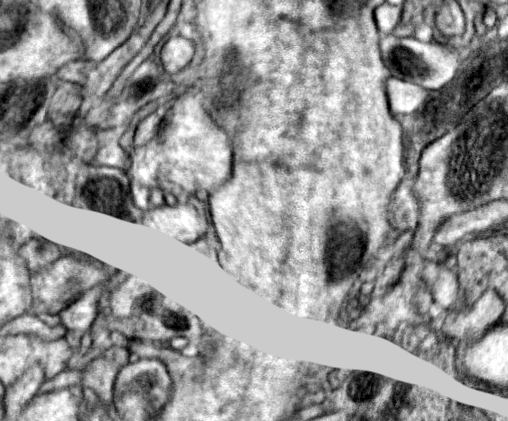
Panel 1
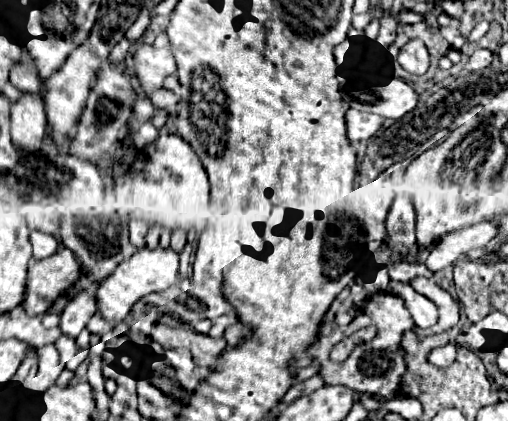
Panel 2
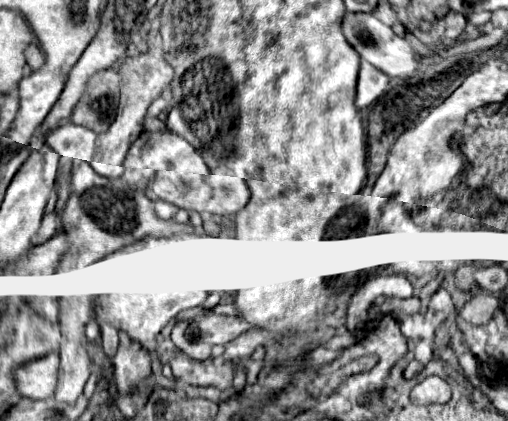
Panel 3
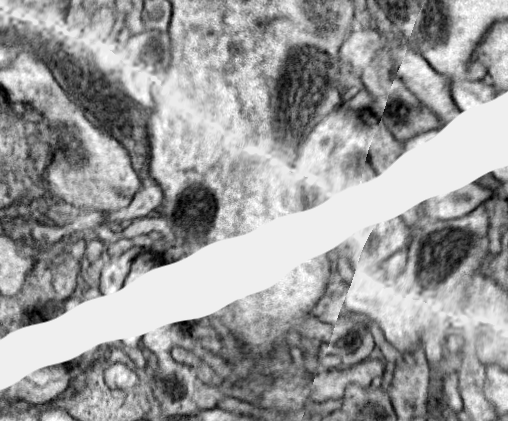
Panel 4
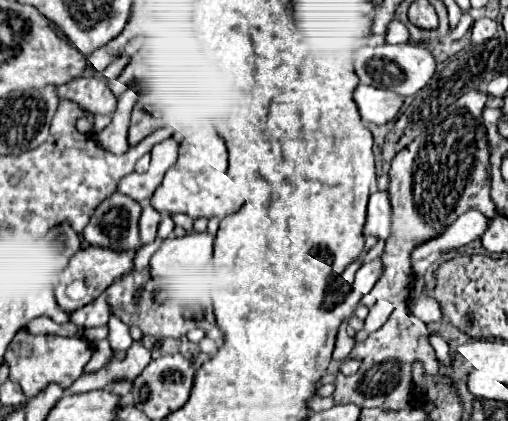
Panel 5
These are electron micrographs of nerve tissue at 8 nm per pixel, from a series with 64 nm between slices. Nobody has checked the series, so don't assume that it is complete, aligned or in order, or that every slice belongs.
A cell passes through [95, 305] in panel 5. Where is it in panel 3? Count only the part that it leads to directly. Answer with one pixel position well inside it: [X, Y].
[109, 335]

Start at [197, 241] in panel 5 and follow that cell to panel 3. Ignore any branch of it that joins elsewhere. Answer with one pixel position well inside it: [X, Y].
[140, 310]

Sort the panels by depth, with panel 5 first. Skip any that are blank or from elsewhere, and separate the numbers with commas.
5, 1, 2, 4, 3

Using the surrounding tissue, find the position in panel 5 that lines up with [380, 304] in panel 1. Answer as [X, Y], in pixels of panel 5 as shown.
[375, 332]

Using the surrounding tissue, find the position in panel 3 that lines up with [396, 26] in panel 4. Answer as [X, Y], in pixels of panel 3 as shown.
[123, 51]

